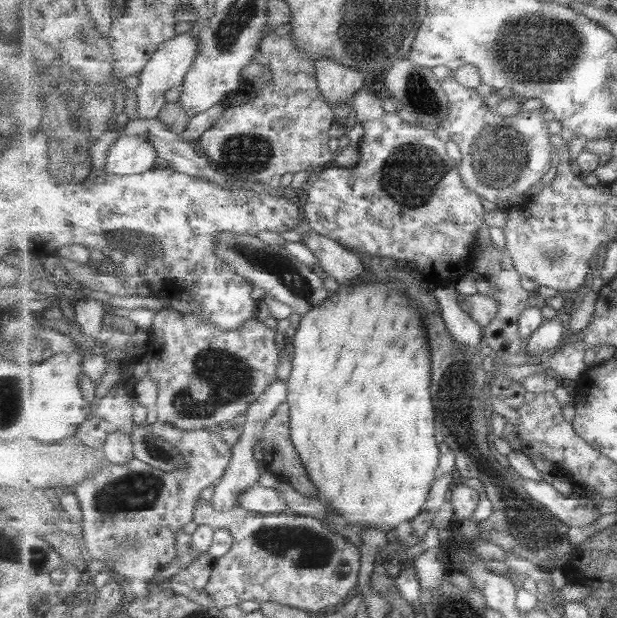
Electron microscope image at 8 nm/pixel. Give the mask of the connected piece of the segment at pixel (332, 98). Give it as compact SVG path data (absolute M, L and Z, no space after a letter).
M333 60L316 64L317 83L325 99L333 106L351 104L353 96L364 86L362 72Z

